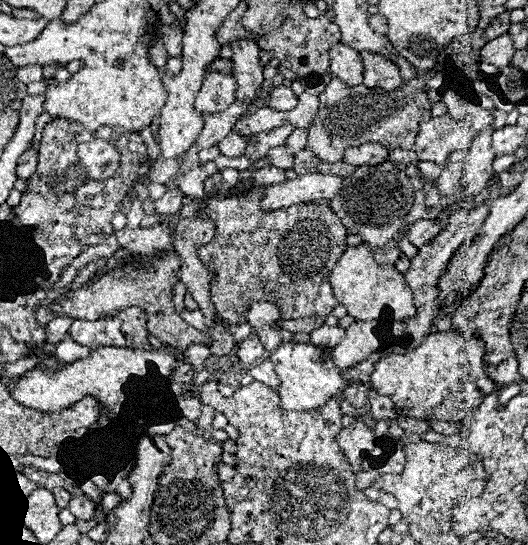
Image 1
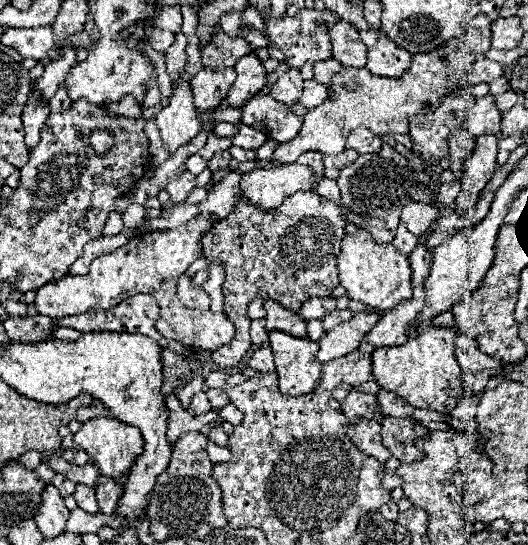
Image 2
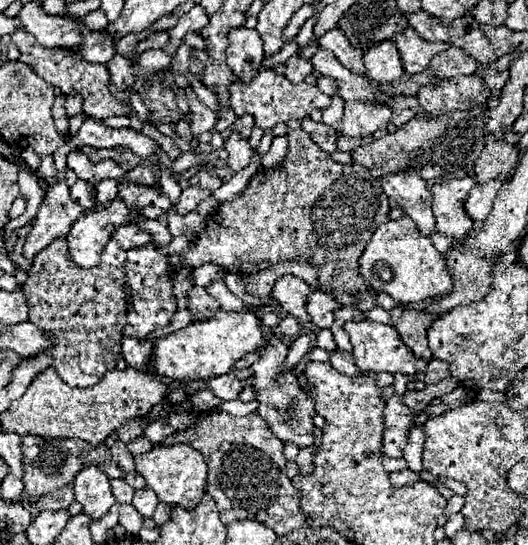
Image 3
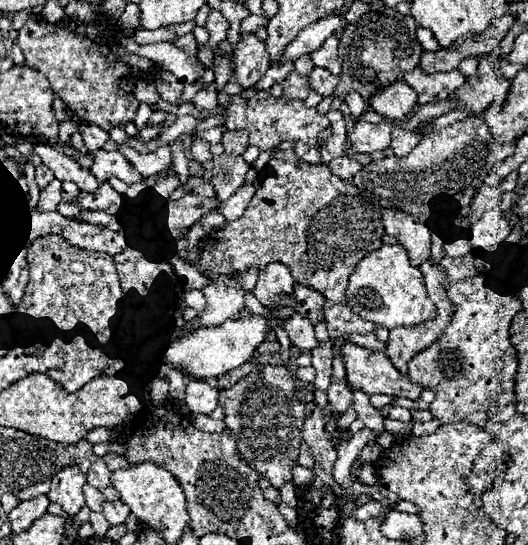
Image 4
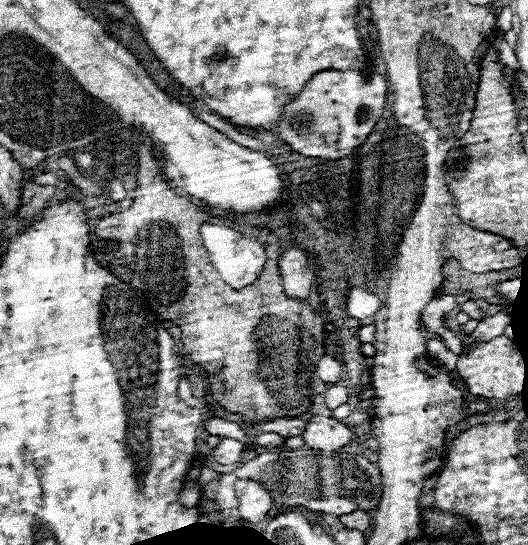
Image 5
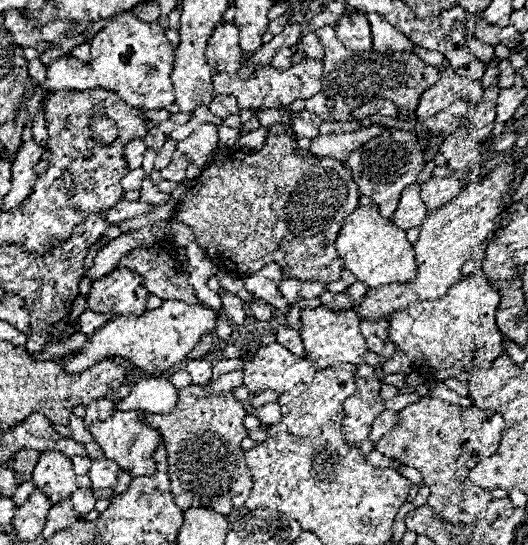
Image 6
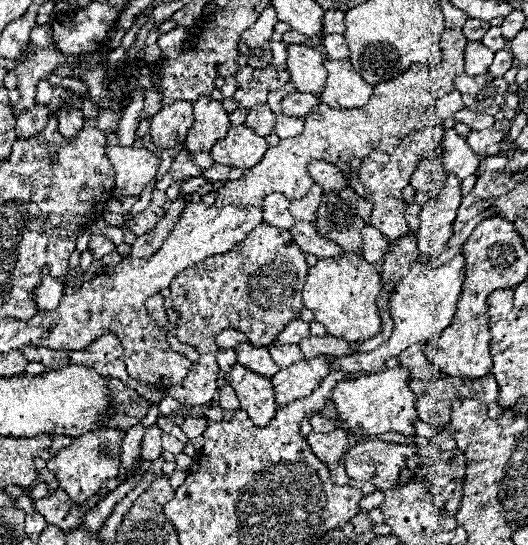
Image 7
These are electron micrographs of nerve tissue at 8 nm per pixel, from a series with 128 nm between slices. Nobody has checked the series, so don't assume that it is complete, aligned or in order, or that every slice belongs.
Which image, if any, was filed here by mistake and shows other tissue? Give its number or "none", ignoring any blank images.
5

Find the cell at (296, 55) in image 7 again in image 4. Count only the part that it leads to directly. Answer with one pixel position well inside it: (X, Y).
(398, 100)

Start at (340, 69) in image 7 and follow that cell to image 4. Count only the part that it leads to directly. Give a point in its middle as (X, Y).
(431, 89)

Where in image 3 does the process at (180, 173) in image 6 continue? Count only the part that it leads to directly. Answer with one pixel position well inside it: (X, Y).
(190, 199)

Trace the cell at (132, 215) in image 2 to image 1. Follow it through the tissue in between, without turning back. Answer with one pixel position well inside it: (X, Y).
(135, 217)

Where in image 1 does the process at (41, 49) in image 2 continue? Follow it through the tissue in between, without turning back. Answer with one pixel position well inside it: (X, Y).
(120, 87)

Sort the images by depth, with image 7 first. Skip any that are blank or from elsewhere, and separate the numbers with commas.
7, 2, 1, 6, 3, 4

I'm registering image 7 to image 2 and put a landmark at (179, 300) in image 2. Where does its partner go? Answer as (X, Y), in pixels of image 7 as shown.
(145, 331)

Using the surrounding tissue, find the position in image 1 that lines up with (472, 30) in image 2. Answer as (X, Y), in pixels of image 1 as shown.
(469, 45)

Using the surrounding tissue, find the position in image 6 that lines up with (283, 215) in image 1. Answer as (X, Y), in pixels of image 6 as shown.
(291, 179)

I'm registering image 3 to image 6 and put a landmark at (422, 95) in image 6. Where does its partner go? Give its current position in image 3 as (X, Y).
(446, 107)

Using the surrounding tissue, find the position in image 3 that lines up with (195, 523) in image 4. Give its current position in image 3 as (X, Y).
(222, 507)

